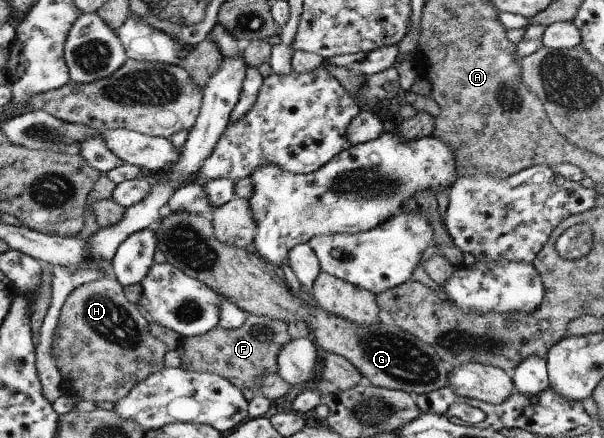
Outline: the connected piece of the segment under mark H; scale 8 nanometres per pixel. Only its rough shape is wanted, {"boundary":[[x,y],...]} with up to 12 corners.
{"boundary":[[110,275],[72,289],[50,345],[61,393],[119,401],[163,341]]}

